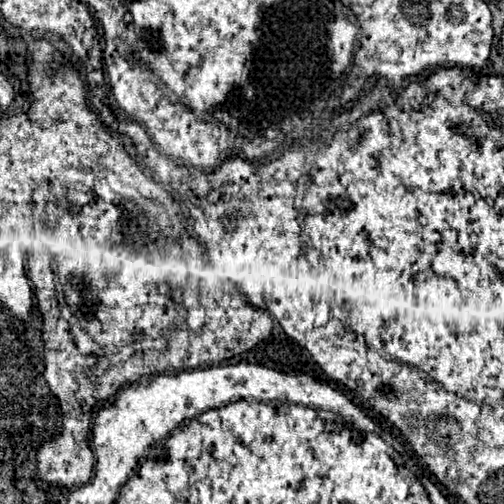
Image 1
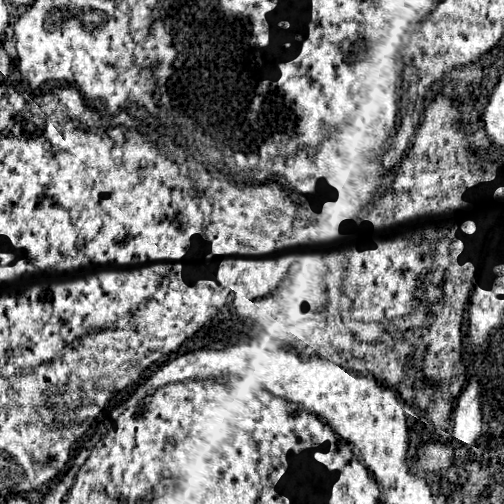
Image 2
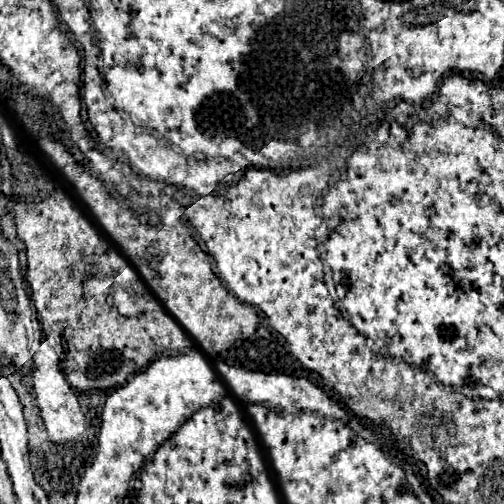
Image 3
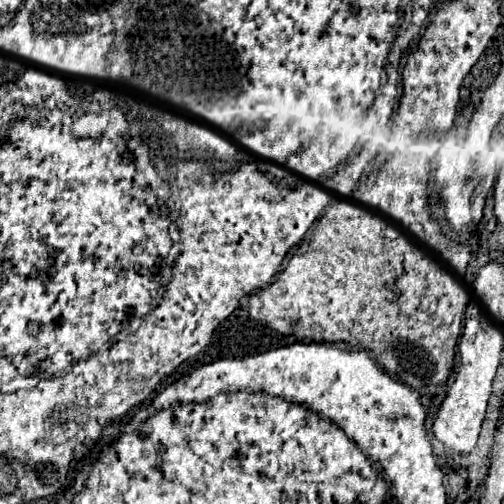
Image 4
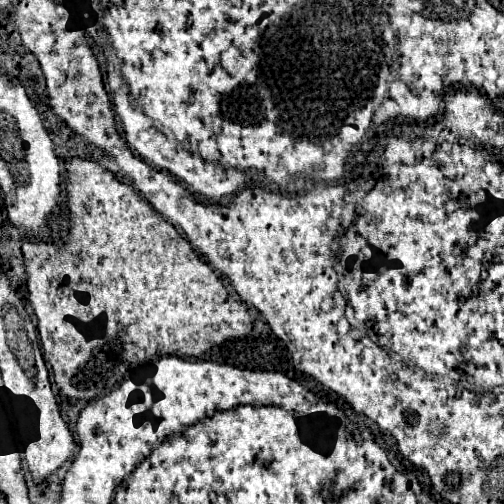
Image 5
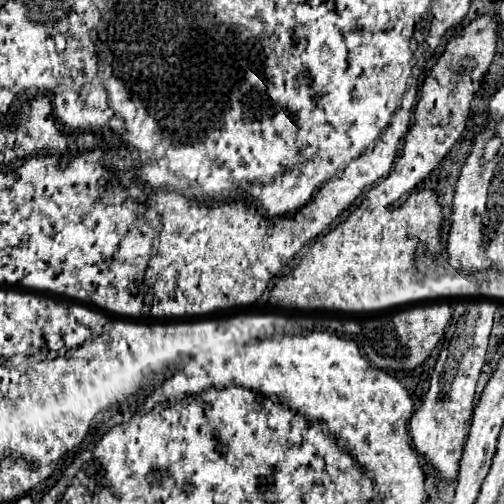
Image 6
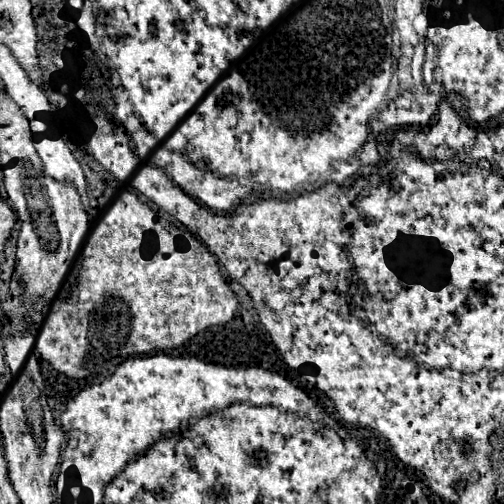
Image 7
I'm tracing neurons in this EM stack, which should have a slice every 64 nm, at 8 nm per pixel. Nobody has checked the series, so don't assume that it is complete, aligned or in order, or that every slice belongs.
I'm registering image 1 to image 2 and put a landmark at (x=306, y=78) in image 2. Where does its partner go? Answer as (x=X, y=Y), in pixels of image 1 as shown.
(x=204, y=68)

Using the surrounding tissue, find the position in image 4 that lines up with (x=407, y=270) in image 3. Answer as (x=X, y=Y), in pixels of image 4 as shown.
(x=99, y=256)

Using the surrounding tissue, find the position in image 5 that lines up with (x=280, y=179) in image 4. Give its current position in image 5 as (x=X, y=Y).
(x=221, y=192)

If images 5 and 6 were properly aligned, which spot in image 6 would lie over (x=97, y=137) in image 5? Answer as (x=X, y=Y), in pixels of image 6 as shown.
(x=423, y=155)

